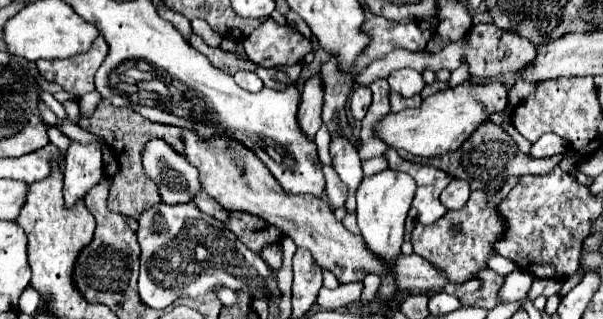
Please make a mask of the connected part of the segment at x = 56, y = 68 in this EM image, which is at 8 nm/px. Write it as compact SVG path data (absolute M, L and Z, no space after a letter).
M99 36L87 54L79 54L67 60L37 60L37 68L45 80L61 84L65 92L73 94L79 100L83 94L95 90L93 76L105 60L107 50L109 46L105 38Z

